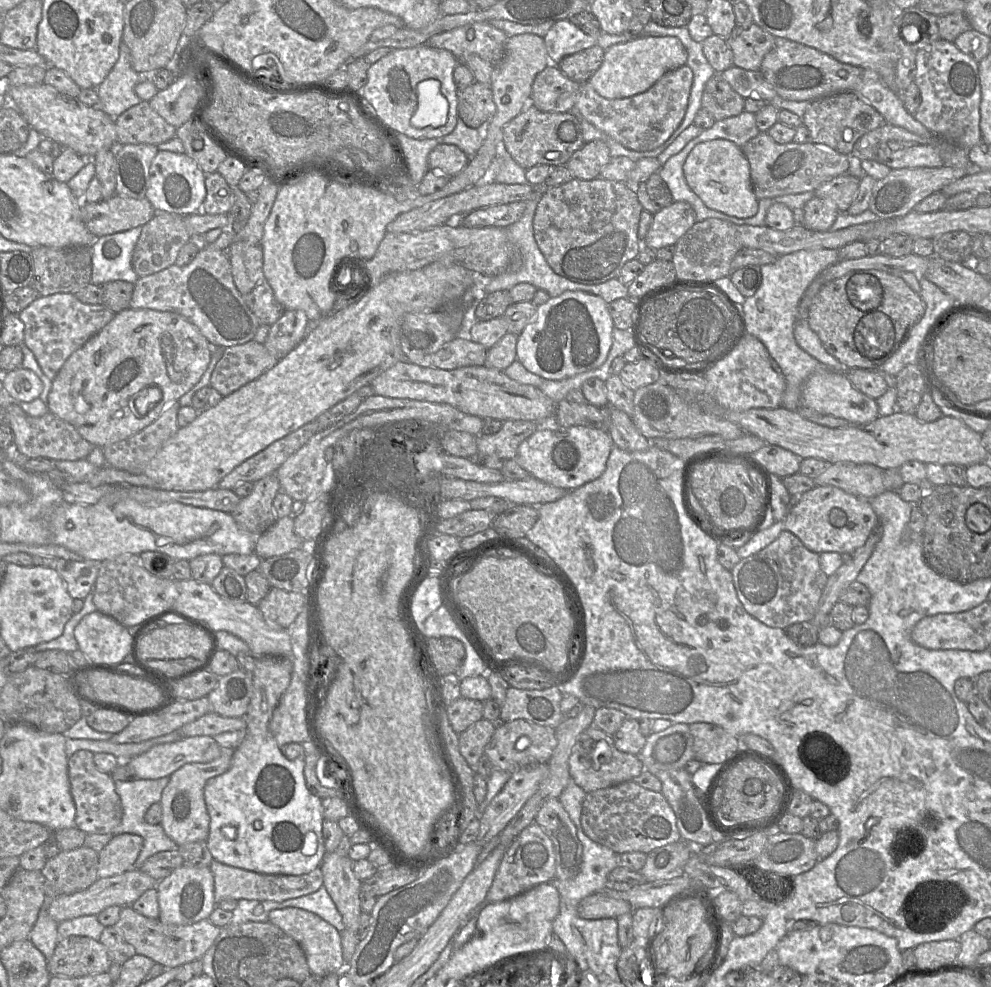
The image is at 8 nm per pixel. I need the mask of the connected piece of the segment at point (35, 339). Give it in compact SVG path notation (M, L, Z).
M72 293L39 296L18 317L24 323L24 343L33 352L41 370L54 380L73 352L102 330L116 313L103 304L86 304Z

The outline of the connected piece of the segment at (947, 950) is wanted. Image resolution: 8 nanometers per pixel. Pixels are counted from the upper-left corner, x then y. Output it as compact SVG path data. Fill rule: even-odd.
M958 940L932 941L914 948L915 965L910 969L928 970L957 960L961 945Z

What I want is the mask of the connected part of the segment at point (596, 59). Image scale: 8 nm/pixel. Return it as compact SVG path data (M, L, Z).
M594 46L564 57L558 64L559 69L570 79L578 82L588 82L600 68L604 60L605 50Z

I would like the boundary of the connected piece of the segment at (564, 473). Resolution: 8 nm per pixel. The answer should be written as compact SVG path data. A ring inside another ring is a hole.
M588 426L537 430L518 447L516 460L529 474L565 490L573 490L600 477L614 442L607 431Z

